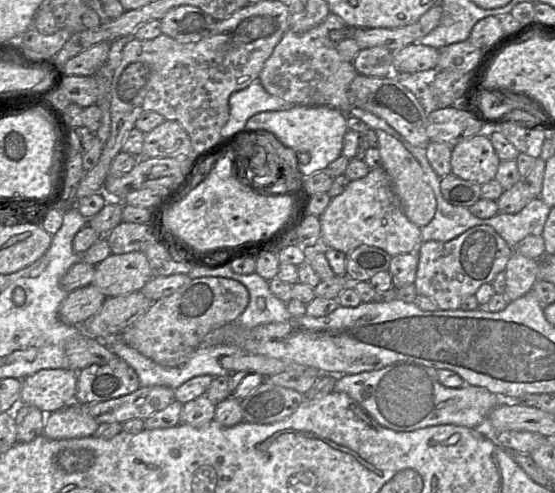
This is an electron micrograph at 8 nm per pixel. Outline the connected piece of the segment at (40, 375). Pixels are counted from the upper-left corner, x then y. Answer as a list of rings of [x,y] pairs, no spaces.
[[[43,369],[22,380],[20,404],[37,407],[45,414],[66,408],[75,400],[78,372]]]

